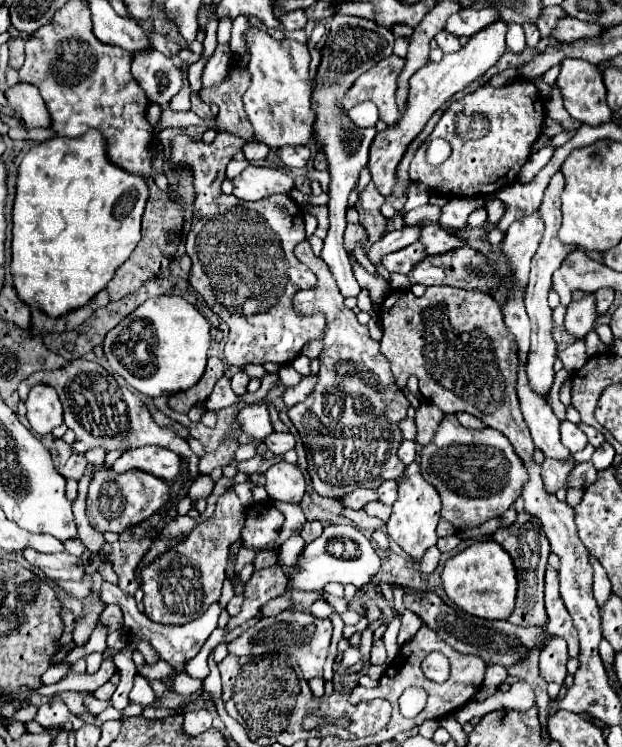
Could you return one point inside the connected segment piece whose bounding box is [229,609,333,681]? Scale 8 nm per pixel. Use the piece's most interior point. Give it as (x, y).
(306, 637)

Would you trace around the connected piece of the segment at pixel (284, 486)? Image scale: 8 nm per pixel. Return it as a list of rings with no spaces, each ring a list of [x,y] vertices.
[[[279,461],[265,471],[265,489],[271,499],[299,503],[305,495],[307,483],[297,465]]]

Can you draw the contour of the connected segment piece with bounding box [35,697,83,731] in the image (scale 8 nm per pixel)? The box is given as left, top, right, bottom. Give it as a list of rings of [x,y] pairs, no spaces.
[[[53,697],[49,703],[41,705],[35,721],[39,721],[47,731],[57,729],[57,727],[61,727],[61,725],[65,725],[67,722],[72,724],[74,731],[77,731],[83,725],[81,719],[69,713],[67,705],[59,697]]]

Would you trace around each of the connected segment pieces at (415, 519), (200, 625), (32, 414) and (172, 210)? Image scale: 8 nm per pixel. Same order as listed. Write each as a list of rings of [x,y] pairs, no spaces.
[[[411,463],[405,467],[401,479],[397,479],[399,483],[399,497],[393,503],[393,513],[387,521],[387,533],[389,537],[399,543],[405,553],[411,559],[419,559],[429,547],[433,547],[437,543],[437,521],[439,521],[439,511],[441,511],[441,499],[439,493],[435,491],[435,487],[431,487],[431,483],[427,483],[423,479],[423,475],[419,475],[419,463]]]
[[[103,581],[103,591],[101,591],[101,601],[103,603],[115,603],[123,609],[123,615],[125,615],[125,623],[123,623],[123,629],[127,631],[129,637],[133,639],[145,639],[149,641],[157,653],[161,655],[161,659],[165,659],[169,665],[181,669],[185,665],[185,661],[189,661],[191,657],[195,657],[199,653],[199,649],[203,647],[203,643],[207,641],[207,637],[211,635],[211,631],[217,627],[217,617],[221,613],[221,605],[219,603],[213,603],[205,615],[201,615],[199,619],[191,621],[191,623],[185,623],[185,625],[175,625],[175,627],[169,627],[169,625],[159,625],[151,619],[147,619],[147,615],[143,615],[139,609],[137,609],[137,603],[133,597],[125,595],[117,585],[113,583],[107,583]]]
[[[35,385],[25,401],[27,419],[35,433],[47,435],[63,423],[63,407],[51,385]]]
[[[147,179],[149,185],[149,201],[143,213],[143,237],[139,241],[139,245],[135,247],[133,255],[129,255],[129,259],[115,271],[115,277],[109,281],[107,291],[111,301],[121,299],[123,295],[135,291],[143,281],[147,281],[149,277],[159,275],[163,269],[167,269],[171,257],[175,257],[179,241],[181,241],[181,229],[183,229],[183,207],[175,203],[175,199],[165,193],[159,191],[153,179]]]

